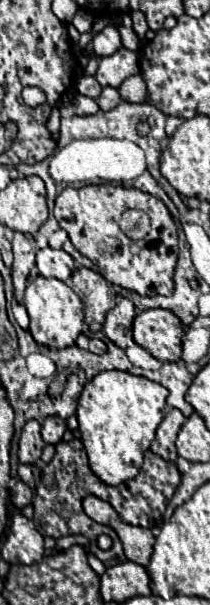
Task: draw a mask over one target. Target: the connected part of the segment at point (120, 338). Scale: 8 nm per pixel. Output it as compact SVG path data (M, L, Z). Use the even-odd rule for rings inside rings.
M119 297L117 305L107 313L103 333L121 349L127 349L133 345L133 335L131 335L131 325L135 319L135 307L129 299Z

